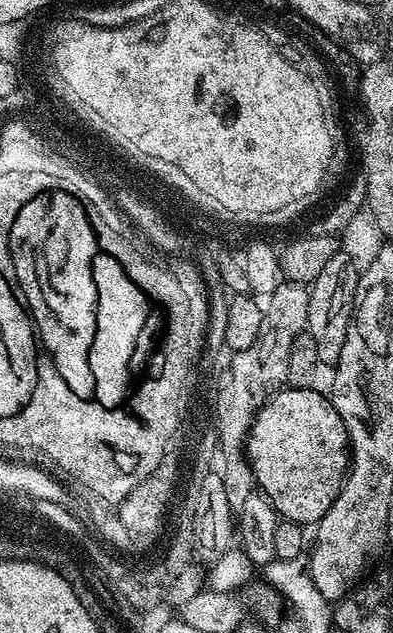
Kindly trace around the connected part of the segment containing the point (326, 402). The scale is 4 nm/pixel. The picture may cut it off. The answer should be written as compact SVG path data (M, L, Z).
M281 389L255 416L247 443L247 457L253 469L254 483L259 487L260 493L268 498L282 519L295 521L305 528L312 527L323 516L327 516L327 508L335 504L351 465L345 421L341 419L339 412L335 412L332 401L326 395L324 398L321 393L320 389Z

